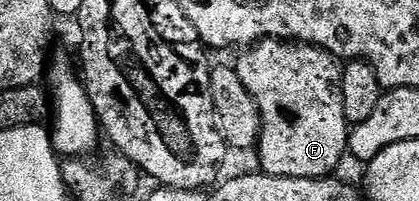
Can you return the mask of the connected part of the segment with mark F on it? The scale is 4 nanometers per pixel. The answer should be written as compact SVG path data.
M278 38L260 40L259 43L250 45L244 52L247 53L239 61L234 61L233 67L240 76L240 80L244 84L251 100L259 108L262 132L258 139L257 153L259 152L260 162L271 164L270 171L277 176L300 176L310 180L330 177L334 173L331 171L342 162L343 155L346 157L349 152L349 121L345 114L345 106L343 105L343 68L340 61L324 50L324 48L317 48L314 44L300 44Z

